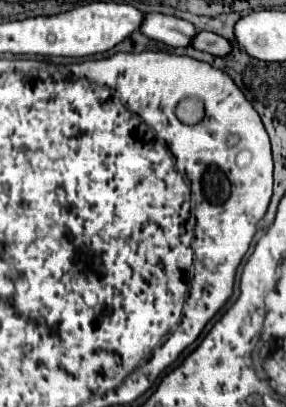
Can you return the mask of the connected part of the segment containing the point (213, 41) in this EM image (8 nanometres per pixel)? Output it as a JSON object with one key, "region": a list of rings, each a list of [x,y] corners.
{"region":[[[199,31],[193,37],[191,47],[199,49],[199,51],[207,51],[211,55],[227,55],[231,51],[231,45],[227,39],[215,35],[215,33],[209,33],[209,31]]]}

